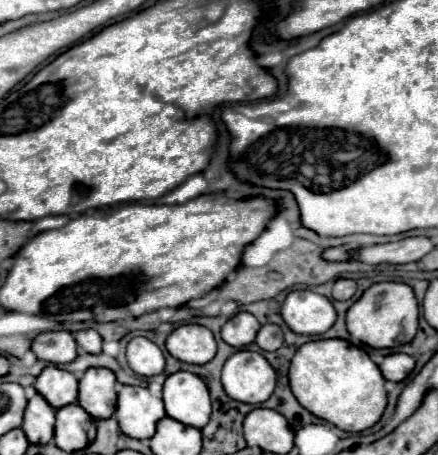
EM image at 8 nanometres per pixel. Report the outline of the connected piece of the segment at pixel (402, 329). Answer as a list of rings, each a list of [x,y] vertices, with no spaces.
[[[379,282],[369,286],[363,296],[347,310],[347,330],[371,348],[395,348],[413,340],[417,332],[419,306],[411,286],[401,282]]]

